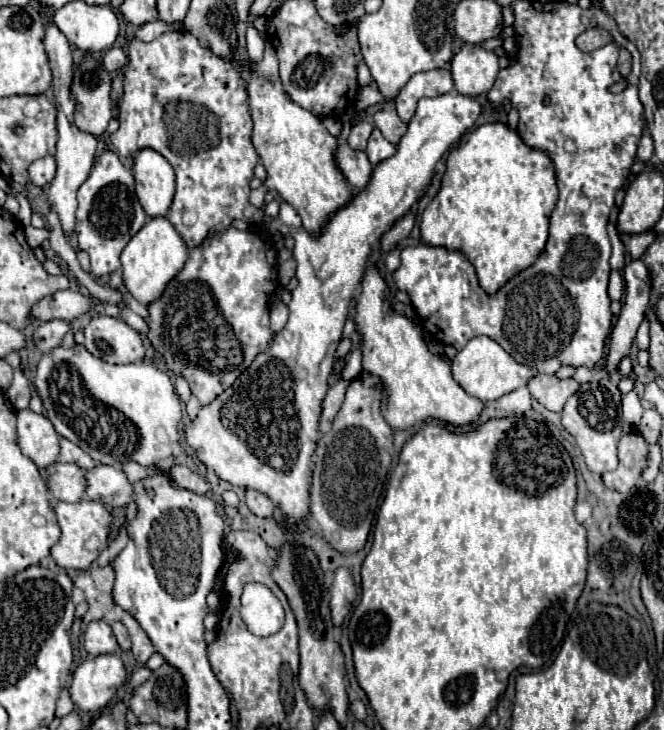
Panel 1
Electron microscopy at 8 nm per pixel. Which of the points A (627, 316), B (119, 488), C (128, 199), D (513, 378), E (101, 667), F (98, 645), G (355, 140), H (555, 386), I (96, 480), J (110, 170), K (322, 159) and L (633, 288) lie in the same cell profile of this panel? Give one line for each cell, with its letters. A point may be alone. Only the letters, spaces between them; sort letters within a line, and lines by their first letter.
A L
B I
C J
D
E
F
G
H
K

